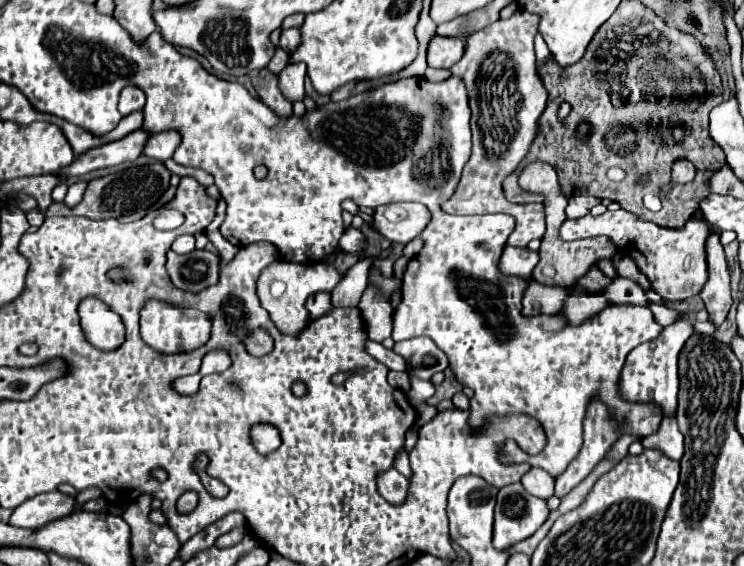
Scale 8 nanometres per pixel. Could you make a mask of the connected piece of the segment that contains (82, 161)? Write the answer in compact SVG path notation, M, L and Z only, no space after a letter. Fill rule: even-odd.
M135 130L131 134L127 134L121 140L103 144L99 148L93 148L89 152L85 152L83 156L75 158L71 166L67 166L65 170L61 170L61 176L83 176L87 172L99 170L99 168L107 168L107 166L117 166L129 160L135 160L143 154L145 142L151 134L147 134L147 130Z

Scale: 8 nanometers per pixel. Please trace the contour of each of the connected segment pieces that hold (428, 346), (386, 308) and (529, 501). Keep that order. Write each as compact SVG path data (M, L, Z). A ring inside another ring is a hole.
M411 338L405 342L397 342L393 350L407 360L409 374L421 380L429 380L435 372L443 372L449 366L447 356L431 338Z
M367 286L358 304L361 310L367 338L375 342L383 342L391 336L391 316L393 308L390 298L373 286Z
M519 482L501 488L495 506L493 546L497 550L507 550L509 546L533 536L547 516L549 508L545 500L527 494Z

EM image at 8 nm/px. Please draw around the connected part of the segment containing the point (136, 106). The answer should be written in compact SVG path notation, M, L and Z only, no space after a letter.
M127 86L123 88L121 92L121 98L119 98L119 112L123 116L135 112L135 110L141 110L145 106L145 94L143 90L139 90L137 86Z

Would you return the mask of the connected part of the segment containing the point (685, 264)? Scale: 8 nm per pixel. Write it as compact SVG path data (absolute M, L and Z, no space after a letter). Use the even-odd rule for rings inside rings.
M700 209L687 220L687 224L679 230L661 228L653 222L643 222L627 210L605 212L601 216L583 216L577 220L565 220L559 228L559 238L563 240L579 240L579 238L595 238L607 236L617 248L625 248L625 254L633 258L639 270L649 278L651 288L663 300L685 300L701 292L707 280L707 262L705 262L705 238L709 233L721 233L721 230L705 222Z

